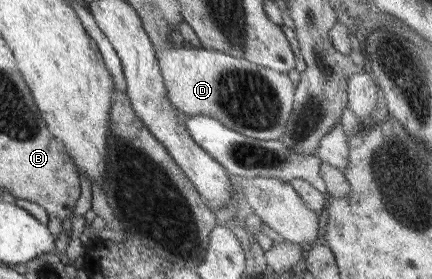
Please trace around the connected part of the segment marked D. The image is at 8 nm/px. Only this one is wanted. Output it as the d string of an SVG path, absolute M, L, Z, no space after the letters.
M203 48L155 49L170 105L184 117L205 115L248 138L278 140L292 113L294 87L287 74Z

